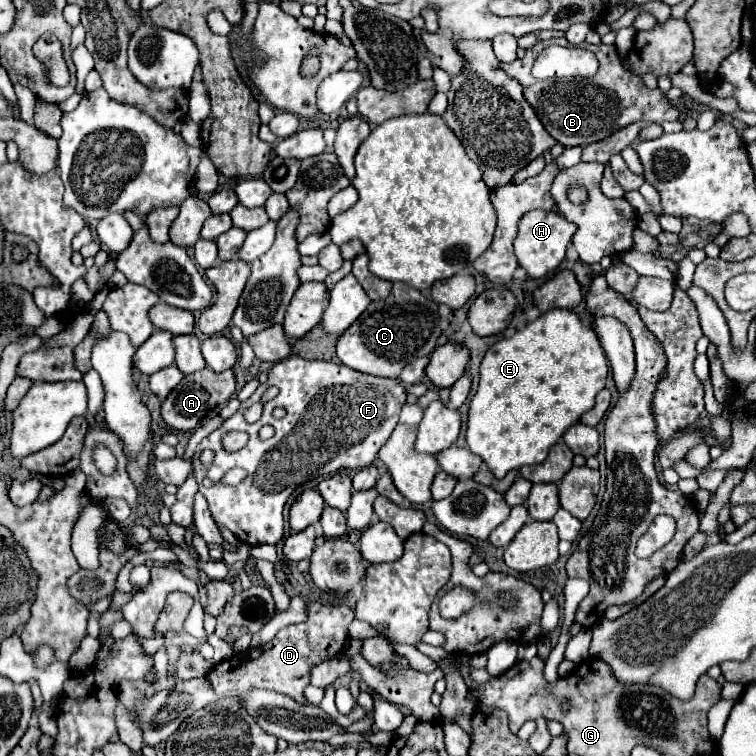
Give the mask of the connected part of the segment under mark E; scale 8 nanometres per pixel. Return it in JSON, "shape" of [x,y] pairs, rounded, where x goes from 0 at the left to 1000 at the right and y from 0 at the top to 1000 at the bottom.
{"shape":[[[730,409],[672,448],[653,454],[635,483],[632,517],[622,530],[616,586],[619,594],[638,604],[646,620],[661,634],[677,620],[712,615],[722,607],[728,591],[746,575],[751,565],[767,557],[770,546],[786,538],[786,525],[799,515],[804,480],[786,435],[772,433],[762,414],[751,409]]]}

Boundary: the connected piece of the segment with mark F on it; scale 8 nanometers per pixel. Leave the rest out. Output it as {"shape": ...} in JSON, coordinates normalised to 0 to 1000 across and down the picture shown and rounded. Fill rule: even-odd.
{"shape":[[[384,470],[376,478],[362,480],[354,488],[352,507],[347,507],[304,554],[299,554],[262,589],[262,594],[278,594],[283,599],[283,610],[275,620],[267,618],[265,607],[259,604],[262,644],[270,657],[275,644],[275,665],[283,692],[307,702],[320,718],[365,721],[376,708],[373,673],[389,647],[402,642],[405,634],[439,628],[447,620],[492,615],[497,599],[519,575],[534,530],[534,509],[529,509],[526,501],[492,499],[458,483],[410,478],[397,470]],[[357,509],[365,509],[370,520],[360,530],[349,533],[349,546],[336,562],[360,562],[362,567],[368,565],[368,573],[354,581],[357,589],[323,589],[317,597],[299,599],[291,589],[291,578],[307,567],[323,570],[325,538],[331,538],[333,530],[344,530],[349,515]],[[368,536],[381,544],[370,557],[360,552],[360,541]],[[365,583],[370,583],[370,589],[365,589]],[[307,618],[320,618],[328,623],[328,628],[315,644],[296,644],[291,634]]]}

